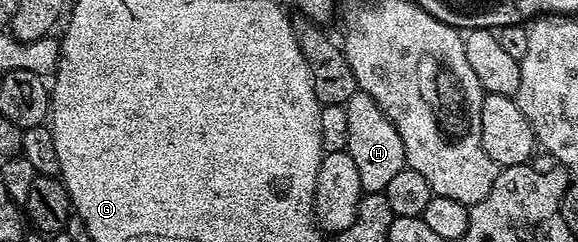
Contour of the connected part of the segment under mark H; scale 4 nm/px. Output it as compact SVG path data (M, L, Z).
M357 91L348 100L346 115L350 126L346 151L358 167L358 179L362 179L364 193L383 193L386 187L390 187L398 171L406 168L402 139L394 123L390 123L388 116L378 107L378 103L374 103L374 99L370 99L370 95Z

